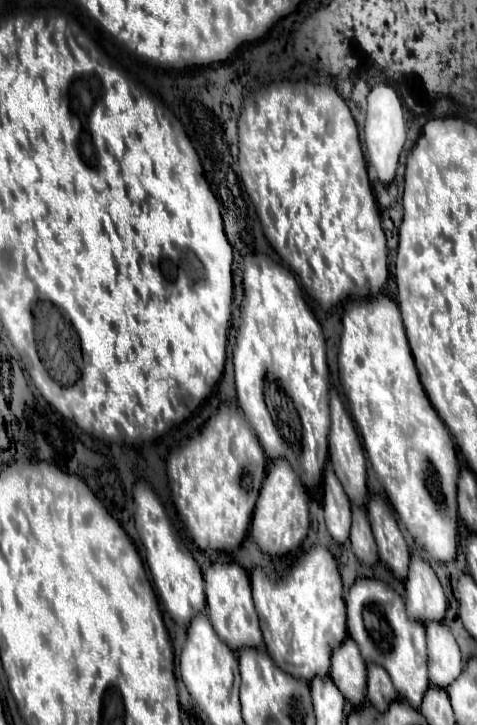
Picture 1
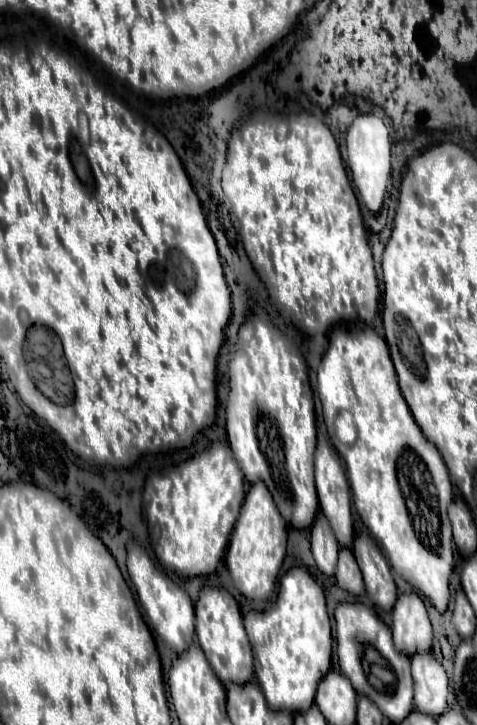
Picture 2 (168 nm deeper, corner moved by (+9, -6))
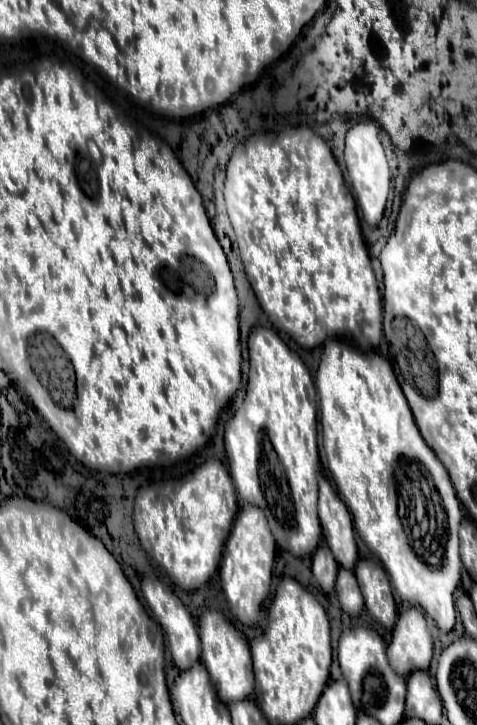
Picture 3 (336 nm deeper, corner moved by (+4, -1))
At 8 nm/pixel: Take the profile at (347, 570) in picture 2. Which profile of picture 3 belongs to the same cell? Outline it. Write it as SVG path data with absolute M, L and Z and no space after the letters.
M339 570L337 574L337 586L335 592L339 596L341 610L349 616L359 616L363 610L363 596L359 590L359 584L355 582L355 574L349 570Z

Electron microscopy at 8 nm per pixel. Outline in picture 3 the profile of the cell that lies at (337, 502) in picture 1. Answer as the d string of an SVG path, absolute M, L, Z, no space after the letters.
M321 540L319 542L319 550L313 554L313 576L315 576L315 582L319 584L321 592L323 594L329 594L333 588L335 588L335 578L337 578L337 572L339 572L339 566L329 550L329 546Z

